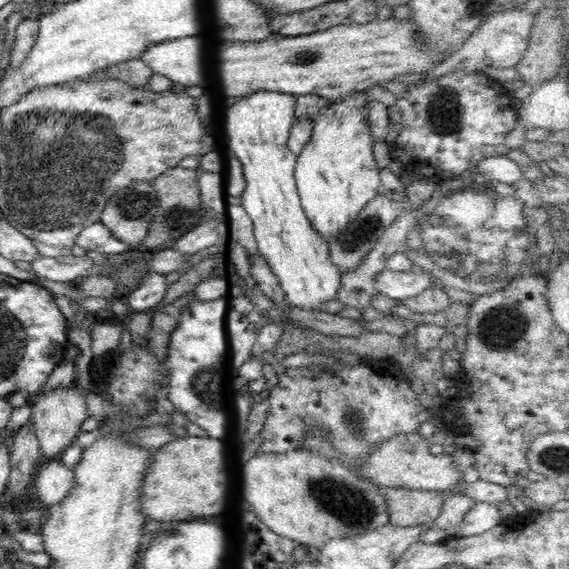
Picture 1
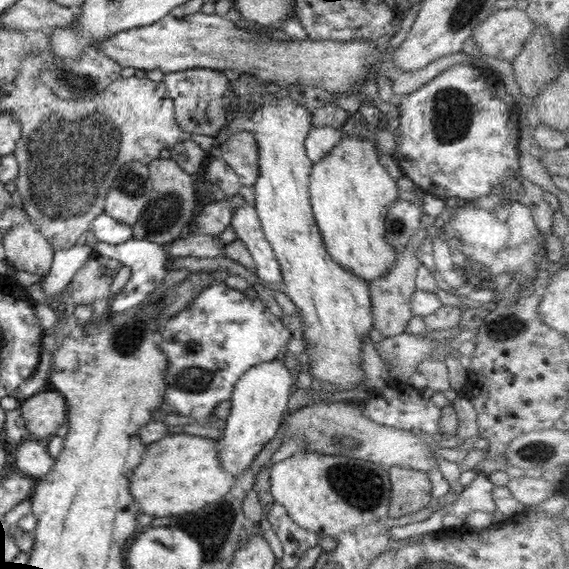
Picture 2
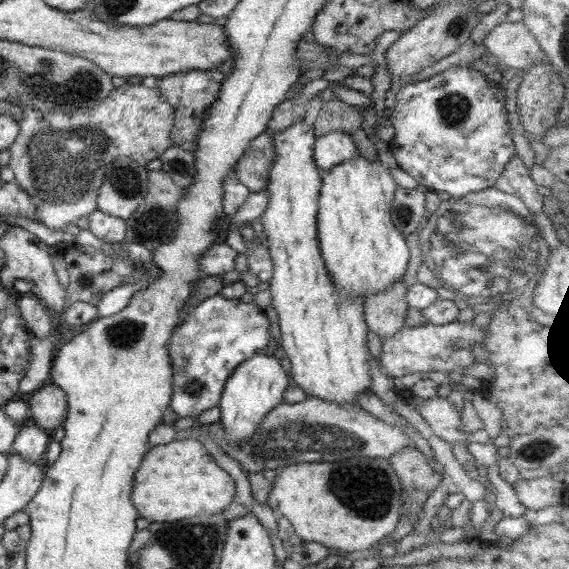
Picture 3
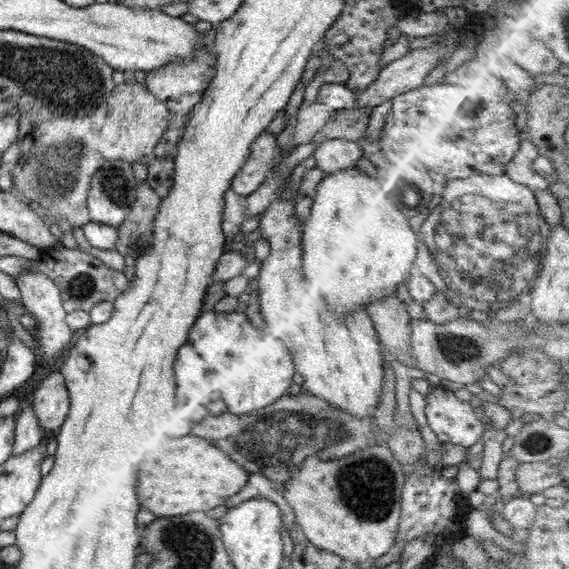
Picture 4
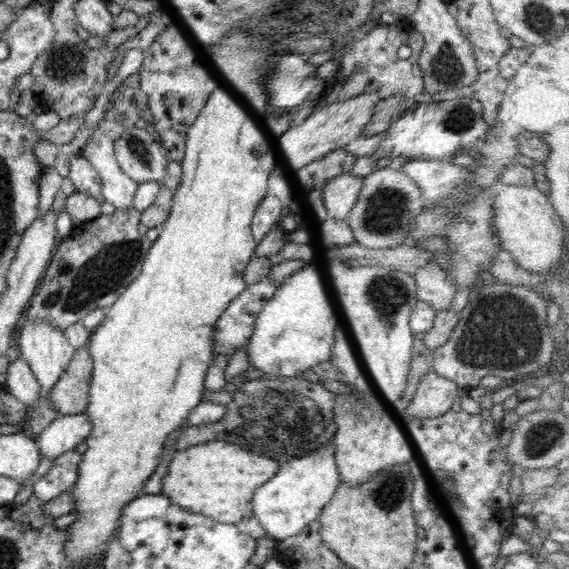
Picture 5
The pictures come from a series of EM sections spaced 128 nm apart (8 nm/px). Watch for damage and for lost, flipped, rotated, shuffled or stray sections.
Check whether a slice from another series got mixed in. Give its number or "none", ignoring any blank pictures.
none

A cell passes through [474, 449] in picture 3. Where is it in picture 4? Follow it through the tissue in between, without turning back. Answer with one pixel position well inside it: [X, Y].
[452, 420]

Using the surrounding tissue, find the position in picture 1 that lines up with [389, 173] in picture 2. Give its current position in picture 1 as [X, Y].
[370, 165]

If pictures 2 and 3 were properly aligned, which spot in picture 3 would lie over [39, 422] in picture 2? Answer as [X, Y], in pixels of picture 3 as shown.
[41, 421]

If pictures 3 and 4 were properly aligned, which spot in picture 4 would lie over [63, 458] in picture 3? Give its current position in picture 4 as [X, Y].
[52, 468]

